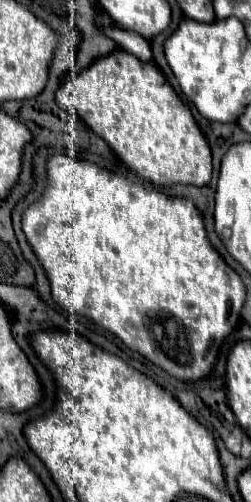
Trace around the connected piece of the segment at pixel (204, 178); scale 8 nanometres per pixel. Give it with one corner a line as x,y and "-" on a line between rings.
116,49
114,53
100,57
88,69
84,69
73,78
74,89
70,93
72,101
68,103
69,112
80,115
86,125
102,137
112,151
140,177
152,181
154,185
196,185
202,187
212,177
212,153
206,137
202,135
196,119
188,105
176,95
172,85
164,79
164,75
152,63
142,63
134,55

